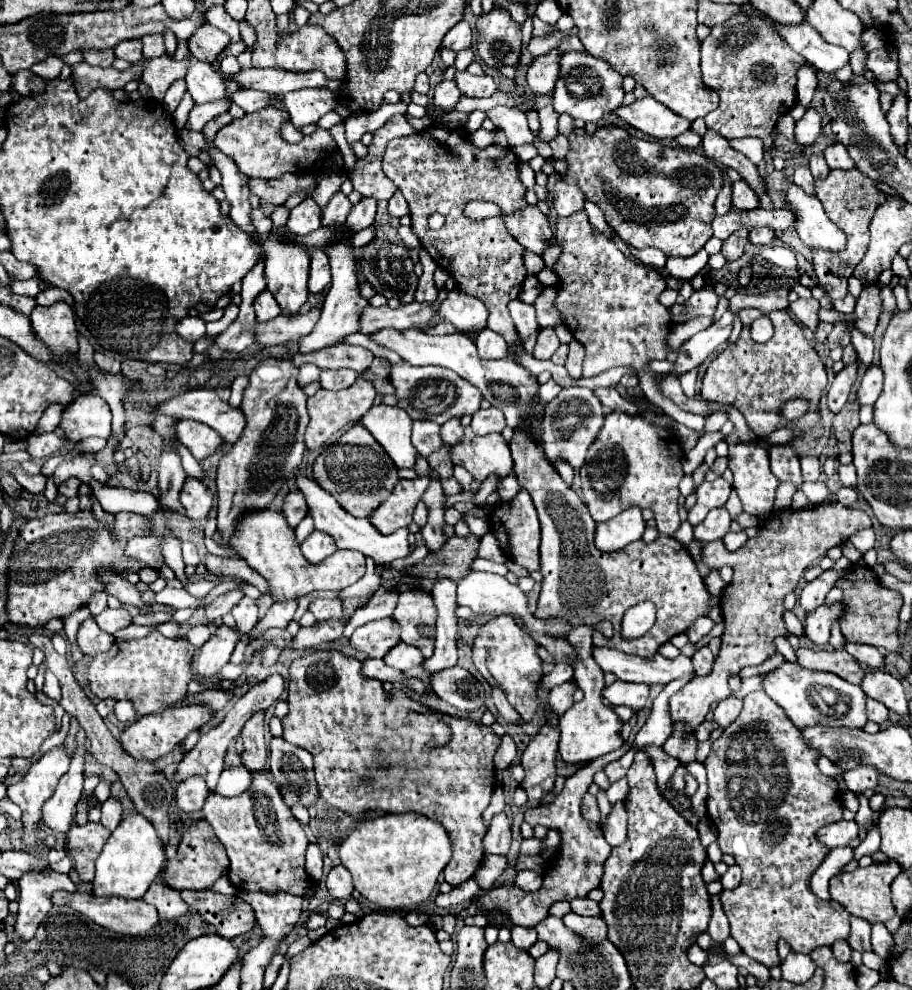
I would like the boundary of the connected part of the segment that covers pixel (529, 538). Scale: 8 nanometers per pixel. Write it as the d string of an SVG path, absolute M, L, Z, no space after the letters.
M520 491L512 503L500 503L492 509L492 517L490 517L490 525L494 527L494 531L498 533L498 541L504 549L504 553L508 555L508 559L514 559L518 565L522 565L524 569L538 571L538 563L540 563L540 533L538 533L538 515L534 509L534 503L530 499L530 495L526 491Z

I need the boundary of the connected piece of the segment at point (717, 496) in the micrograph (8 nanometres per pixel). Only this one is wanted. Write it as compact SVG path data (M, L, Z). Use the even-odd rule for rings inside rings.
M722 477L716 479L716 481L710 481L710 483L704 481L704 483L696 489L698 501L696 501L696 505L690 509L688 521L690 521L692 525L698 525L698 523L706 517L706 513L708 513L710 509L722 507L722 505L726 503L730 491L732 491L732 487L730 487Z

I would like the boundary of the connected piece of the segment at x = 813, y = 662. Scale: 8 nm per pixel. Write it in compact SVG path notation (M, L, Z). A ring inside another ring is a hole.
M800 647L796 649L796 663L810 671L832 671L854 685L860 685L864 677L862 667L850 655L846 655L846 651L814 651Z

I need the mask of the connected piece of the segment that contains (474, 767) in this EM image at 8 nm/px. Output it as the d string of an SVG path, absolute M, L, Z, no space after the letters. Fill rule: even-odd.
M316 651L302 655L290 665L288 681L288 705L290 711L282 719L284 739L298 745L314 756L315 777L318 783L318 797L328 805L354 815L366 811L384 811L384 813L422 813L440 821L450 833L454 853L450 863L444 869L444 877L450 885L460 885L474 877L476 869L484 859L482 839L486 835L484 809L490 805L494 793L494 753L500 745L500 737L492 733L490 727L484 727L472 719L458 719L444 715L444 721L452 729L452 739L446 747L426 749L426 735L414 731L406 723L410 711L422 709L406 689L392 689L390 695L384 691L382 683L376 679L366 679L360 673L362 661L346 657L338 651Z

